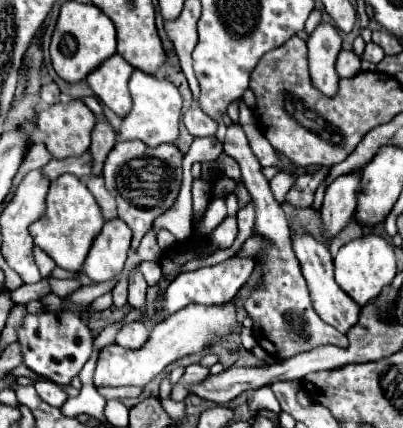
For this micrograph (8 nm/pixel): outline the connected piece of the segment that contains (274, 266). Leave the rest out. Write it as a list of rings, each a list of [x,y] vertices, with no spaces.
[[[231,124],[227,128],[227,138],[225,138],[223,148],[229,156],[233,156],[239,162],[245,188],[249,190],[249,194],[253,198],[253,204],[255,204],[255,228],[253,230],[255,230],[255,234],[265,236],[267,242],[271,242],[271,250],[267,250],[267,254],[263,254],[263,258],[259,258],[263,278],[255,286],[255,292],[251,292],[251,296],[243,302],[247,316],[253,320],[253,336],[255,336],[257,344],[275,360],[287,360],[295,354],[307,352],[307,350],[323,346],[323,344],[347,348],[347,336],[339,334],[339,330],[325,324],[311,306],[307,282],[305,282],[305,278],[301,274],[301,266],[291,250],[287,216],[281,208],[281,204],[275,202],[275,198],[269,190],[269,182],[261,174],[261,164],[255,158],[253,150],[249,148],[247,136],[239,124]]]

